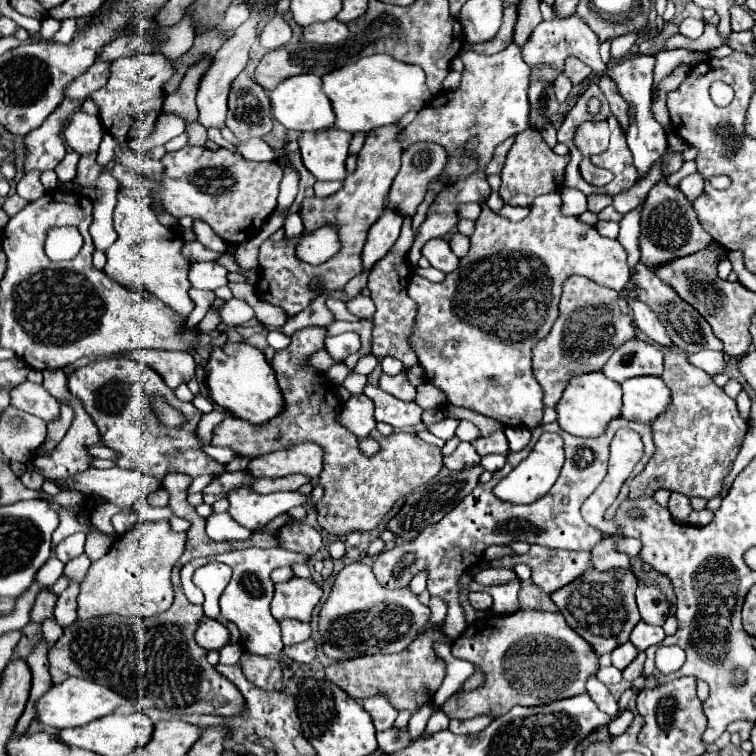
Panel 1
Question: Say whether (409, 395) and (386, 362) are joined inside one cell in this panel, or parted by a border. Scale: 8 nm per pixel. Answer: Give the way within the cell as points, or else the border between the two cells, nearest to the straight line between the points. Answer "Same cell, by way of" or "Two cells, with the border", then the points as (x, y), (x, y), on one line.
Two cells, with the border (383, 373), (393, 376), (401, 373), (401, 371), (404, 371), (405, 369)

